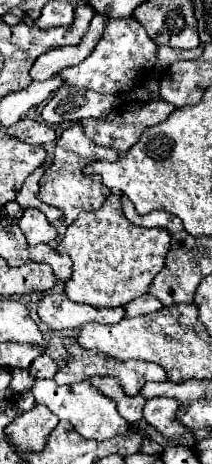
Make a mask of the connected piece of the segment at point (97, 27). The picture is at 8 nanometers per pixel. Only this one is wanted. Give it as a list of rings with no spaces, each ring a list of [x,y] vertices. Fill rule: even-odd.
[[[94,16],[90,22],[88,34],[82,38],[78,46],[62,46],[62,48],[52,48],[38,56],[34,62],[30,76],[32,80],[48,80],[50,76],[58,74],[62,68],[68,68],[72,64],[80,64],[96,46],[96,42],[102,38],[106,30],[106,16]]]

